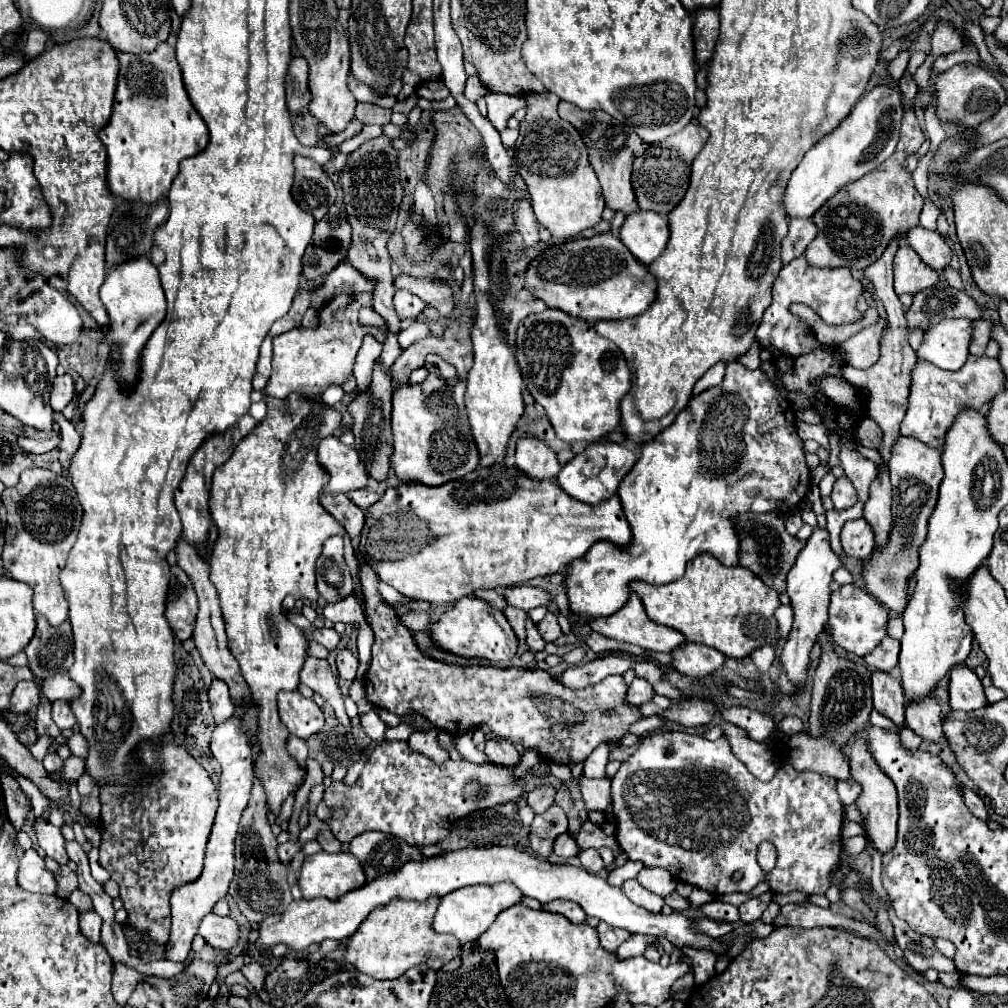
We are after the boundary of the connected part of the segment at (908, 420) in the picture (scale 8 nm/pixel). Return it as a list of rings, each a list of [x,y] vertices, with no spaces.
[[[969,355],[967,363],[959,371],[943,371],[935,365],[927,365],[927,361],[917,361],[911,377],[913,383],[909,395],[909,409],[901,423],[901,435],[915,437],[933,449],[943,449],[945,435],[963,409],[973,407],[979,411],[987,407],[989,401],[993,401],[1001,391],[1005,391],[1007,383],[1007,377],[997,359],[975,355]]]

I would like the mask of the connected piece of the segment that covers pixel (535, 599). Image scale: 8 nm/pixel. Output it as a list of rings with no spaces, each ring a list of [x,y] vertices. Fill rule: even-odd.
[[[517,585],[511,589],[503,589],[505,599],[509,601],[509,605],[523,609],[523,611],[531,611],[535,607],[547,607],[551,603],[551,595],[539,587],[531,587],[531,585]]]

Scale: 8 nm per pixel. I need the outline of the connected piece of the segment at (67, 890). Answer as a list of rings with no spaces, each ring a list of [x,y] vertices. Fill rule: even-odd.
[[[61,865],[59,871],[57,871],[57,883],[59,883],[59,891],[57,895],[63,897],[63,899],[69,899],[71,891],[77,889],[79,881],[77,881],[77,873],[71,871],[67,865]]]

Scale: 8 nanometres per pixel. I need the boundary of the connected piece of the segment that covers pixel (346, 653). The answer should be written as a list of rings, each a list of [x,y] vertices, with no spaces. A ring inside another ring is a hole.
[[[339,649],[339,653],[337,653],[337,673],[339,673],[339,679],[353,681],[355,673],[357,673],[357,665],[359,665],[357,657],[349,649]]]

